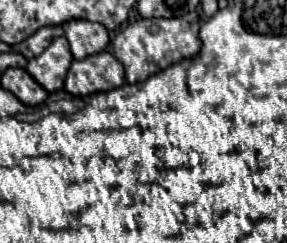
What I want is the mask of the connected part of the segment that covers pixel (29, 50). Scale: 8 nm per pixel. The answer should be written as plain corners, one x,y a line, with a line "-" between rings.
48,26
48,28
38,30
38,34
30,36
26,42
18,44
16,50
18,50
20,54
24,54
26,58
34,58
34,56
42,54
42,50
46,50
46,46
48,46
54,38
60,38
60,36
64,36
62,26

